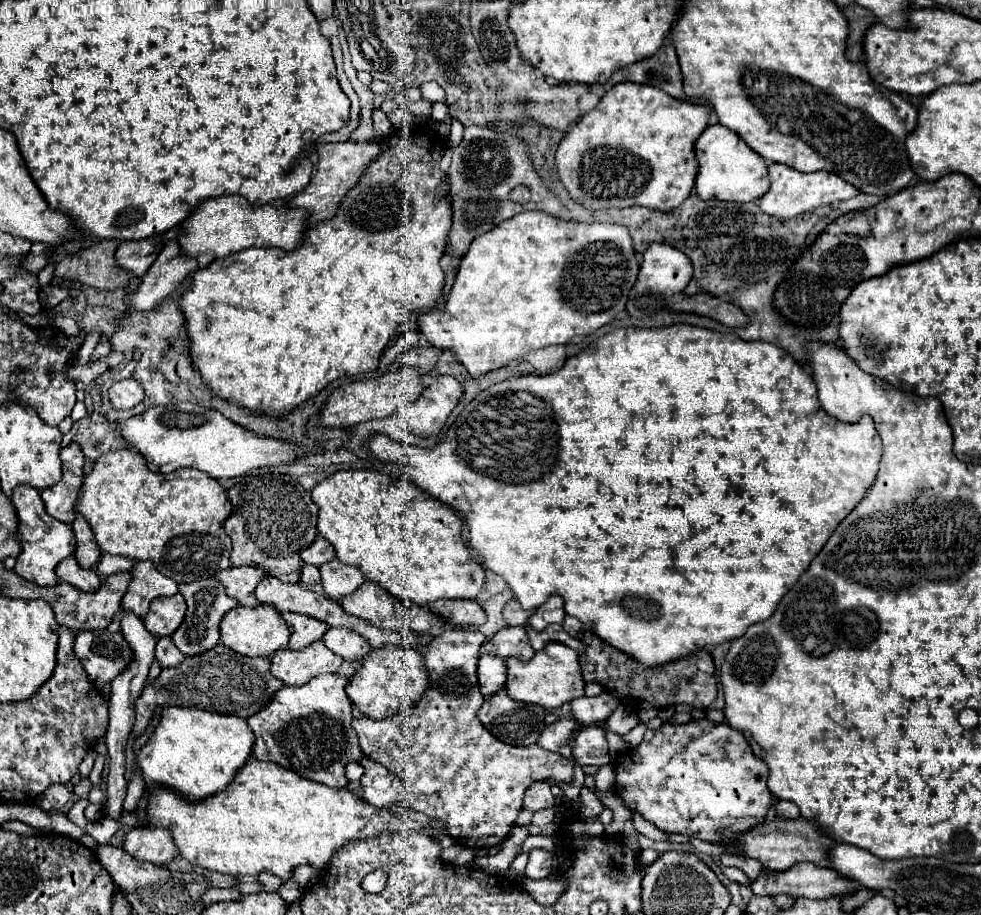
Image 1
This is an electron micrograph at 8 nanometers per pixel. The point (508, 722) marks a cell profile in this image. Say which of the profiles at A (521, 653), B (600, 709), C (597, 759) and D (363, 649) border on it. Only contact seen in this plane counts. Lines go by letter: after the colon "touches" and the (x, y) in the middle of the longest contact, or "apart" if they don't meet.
A: apart
B: apart
C: apart
D: apart

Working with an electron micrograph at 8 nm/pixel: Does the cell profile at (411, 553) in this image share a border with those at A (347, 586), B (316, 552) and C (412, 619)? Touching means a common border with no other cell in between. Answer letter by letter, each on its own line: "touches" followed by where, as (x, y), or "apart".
A: touches (352, 566)
B: touches (328, 542)
C: touches (394, 595)

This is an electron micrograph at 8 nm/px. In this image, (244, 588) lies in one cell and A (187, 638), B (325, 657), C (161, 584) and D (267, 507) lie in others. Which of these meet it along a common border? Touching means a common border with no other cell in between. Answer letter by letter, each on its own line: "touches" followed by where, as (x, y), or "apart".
A: touches (225, 590)
B: apart
C: apart
D: touches (252, 566)

